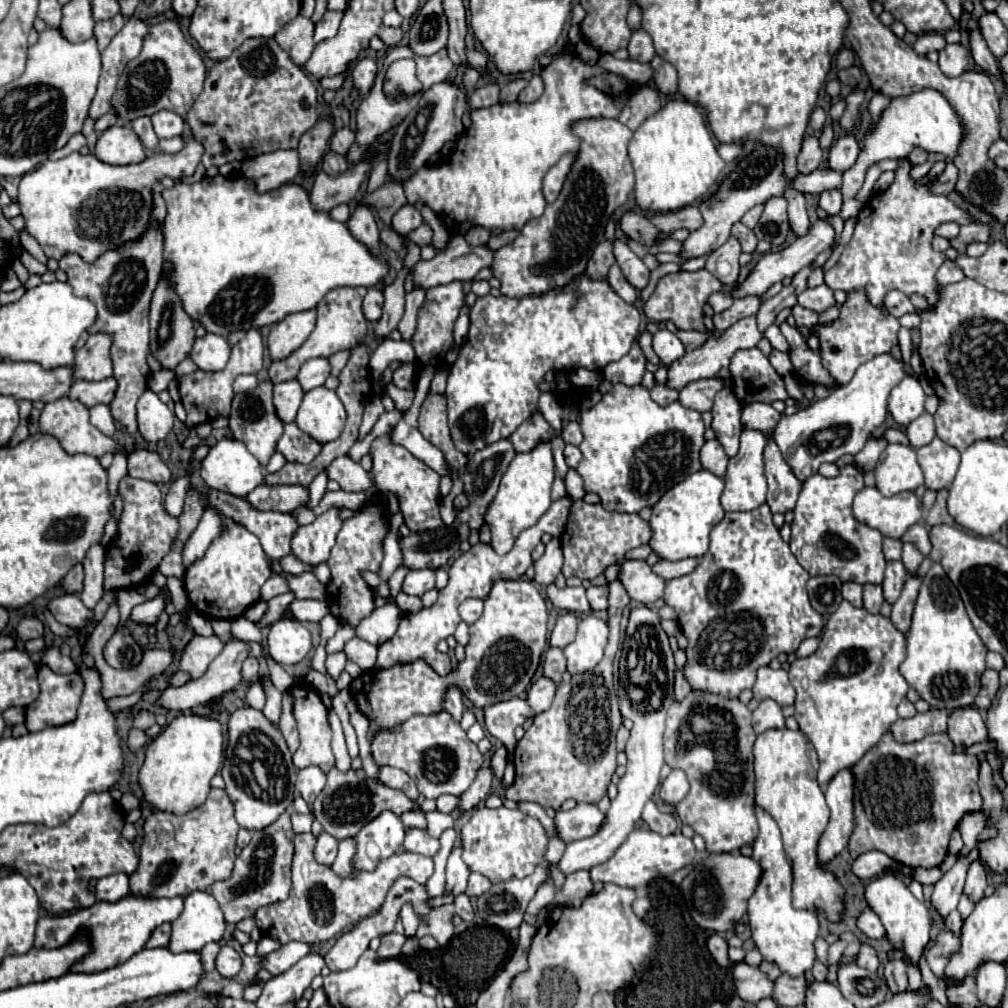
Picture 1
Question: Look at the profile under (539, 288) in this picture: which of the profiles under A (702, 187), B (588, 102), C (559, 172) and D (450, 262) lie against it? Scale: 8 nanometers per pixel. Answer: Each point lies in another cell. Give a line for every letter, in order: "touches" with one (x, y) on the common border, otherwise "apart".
A: touches (631, 164)
B: touches (582, 119)
C: touches (564, 180)
D: touches (492, 258)

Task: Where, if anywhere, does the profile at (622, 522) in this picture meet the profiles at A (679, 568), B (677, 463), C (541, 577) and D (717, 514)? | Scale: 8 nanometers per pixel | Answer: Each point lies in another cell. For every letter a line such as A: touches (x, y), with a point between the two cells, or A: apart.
A: apart
B: touches (615, 510)
C: touches (562, 553)
D: touches (651, 531)

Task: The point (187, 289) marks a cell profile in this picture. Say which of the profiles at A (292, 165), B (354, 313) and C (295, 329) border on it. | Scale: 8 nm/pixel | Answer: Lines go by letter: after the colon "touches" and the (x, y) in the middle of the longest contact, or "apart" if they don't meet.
A: touches (266, 191)
B: touches (339, 287)
C: touches (290, 313)

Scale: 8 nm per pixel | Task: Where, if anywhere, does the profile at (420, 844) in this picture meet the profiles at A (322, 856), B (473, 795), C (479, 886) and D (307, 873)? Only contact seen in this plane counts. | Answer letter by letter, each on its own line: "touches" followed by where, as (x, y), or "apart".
A: apart
B: apart
C: apart
D: touches (416, 852)

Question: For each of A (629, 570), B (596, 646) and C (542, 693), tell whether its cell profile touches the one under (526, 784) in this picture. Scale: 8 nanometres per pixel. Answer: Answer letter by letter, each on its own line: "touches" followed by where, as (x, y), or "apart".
A: touches (624, 588)
B: touches (604, 650)
C: touches (550, 705)

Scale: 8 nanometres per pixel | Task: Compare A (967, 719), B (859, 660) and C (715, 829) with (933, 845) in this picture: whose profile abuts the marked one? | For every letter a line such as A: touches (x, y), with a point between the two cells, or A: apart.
A: touches (951, 740)
B: touches (869, 749)
C: apart

